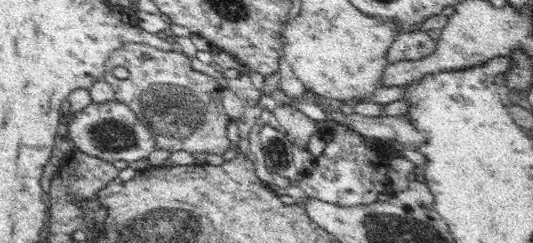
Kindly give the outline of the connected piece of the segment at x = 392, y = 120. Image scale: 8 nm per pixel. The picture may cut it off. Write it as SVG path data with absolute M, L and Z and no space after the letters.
M330 109L330 120L353 128L363 137L372 140L393 140L402 142L407 148L417 149L425 141L425 134L409 120L409 115L366 117L358 113L344 114L340 109Z

